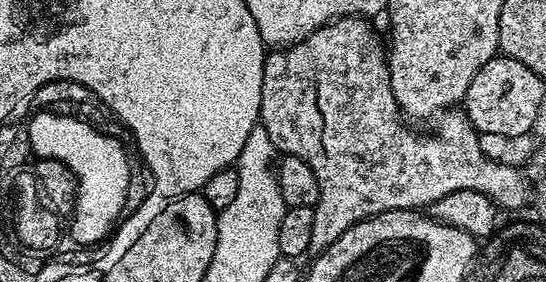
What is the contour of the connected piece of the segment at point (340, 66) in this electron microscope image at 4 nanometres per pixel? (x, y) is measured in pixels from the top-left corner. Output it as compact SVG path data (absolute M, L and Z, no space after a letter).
M344 16L342 18L337 18L333 22L326 22L324 26L321 28L317 28L310 34L309 36L305 36L305 40L301 40L300 42L295 43L293 46L289 46L286 48L276 49L274 52L268 53L266 55L265 61L263 63L263 83L261 84L261 108L259 109L259 120L261 125L265 128L265 132L269 132L269 140L272 144L275 145L276 151L282 152L283 154L292 154L293 156L297 156L301 160L305 160L305 164L309 164L309 168L313 168L313 176L317 176L317 184L319 185L319 198L316 200L313 207L313 240L311 241L311 249L310 253L312 255L318 256L323 253L323 251L328 250L329 247L333 244L333 240L337 240L345 231L349 228L353 228L357 225L358 222L363 222L367 218L373 217L375 214L384 214L385 212L389 212L390 210L419 210L420 208L431 208L434 207L435 202L437 200L441 200L445 196L449 196L449 192L457 192L458 190L472 190L473 192L481 192L485 196L489 196L492 200L494 200L496 207L502 208L503 206L507 210L519 210L523 205L528 205L529 202L529 186L525 181L524 175L522 173L519 174L514 170L511 166L503 166L507 164L500 164L499 162L494 162L493 160L489 160L484 154L481 152L481 144L479 143L479 134L477 133L474 126L471 125L471 122L467 119L466 113L463 112L447 112L442 115L443 123L439 126L439 138L435 138L432 142L426 142L423 138L418 138L417 135L414 134L411 130L406 130L403 127L403 121L405 121L404 115L401 113L399 109L399 105L397 104L397 100L393 96L393 88L391 87L391 68L389 65L389 54L385 49L385 42L383 46L383 42L381 39L375 35L375 30L370 26L369 23L366 22L365 19L359 18L360 16Z

